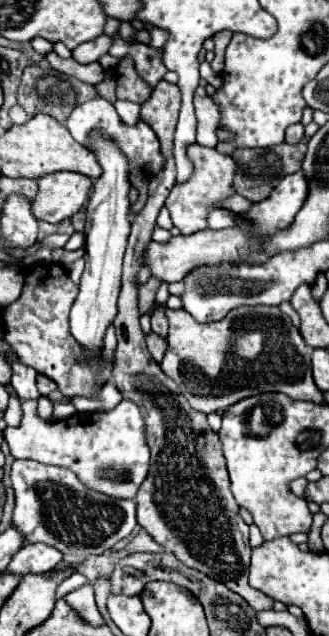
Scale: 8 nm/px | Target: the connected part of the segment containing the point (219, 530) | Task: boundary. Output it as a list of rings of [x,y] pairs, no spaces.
[[[162,80],[150,94],[150,98],[142,104],[142,118],[146,122],[152,122],[152,128],[156,130],[156,134],[160,134],[160,142],[164,142],[164,158],[168,158],[168,166],[164,166],[164,170],[156,176],[150,178],[150,186],[148,186],[148,200],[146,206],[134,216],[132,220],[132,232],[128,238],[128,248],[126,248],[126,256],[124,256],[124,274],[122,274],[122,290],[120,290],[120,298],[118,298],[118,316],[114,320],[114,328],[116,328],[116,338],[118,338],[118,348],[116,348],[116,362],[114,362],[114,370],[112,370],[112,380],[116,384],[116,388],[122,392],[122,396],[126,400],[132,400],[138,408],[140,414],[144,418],[146,424],[146,444],[150,448],[150,472],[146,476],[146,480],[142,482],[138,494],[136,494],[136,518],[138,524],[166,550],[172,552],[182,564],[186,564],[188,568],[196,568],[204,574],[208,574],[210,578],[216,578],[218,582],[224,582],[230,590],[234,590],[236,594],[244,596],[244,600],[256,610],[286,610],[284,604],[268,598],[266,594],[260,594],[260,590],[254,590],[252,586],[248,586],[248,566],[250,566],[250,546],[248,546],[248,526],[242,520],[236,500],[232,498],[230,492],[230,482],[228,482],[228,470],[226,470],[226,462],[220,450],[220,438],[218,434],[214,434],[208,428],[206,422],[206,414],[198,414],[196,410],[192,410],[192,406],[188,406],[188,400],[180,394],[180,388],[176,386],[176,382],[172,382],[172,378],[168,378],[160,366],[152,360],[148,348],[146,348],[146,338],[144,332],[140,328],[138,322],[138,286],[134,284],[134,278],[140,270],[140,262],[144,256],[144,246],[148,246],[152,230],[156,226],[156,218],[160,208],[164,206],[172,186],[174,186],[174,178],[176,178],[176,166],[174,166],[174,158],[172,158],[172,134],[176,128],[176,118],[178,118],[178,110],[180,110],[180,90],[176,84],[170,84],[166,80]]]

